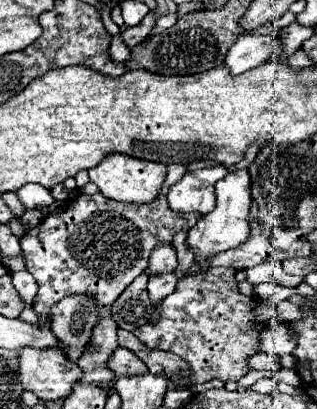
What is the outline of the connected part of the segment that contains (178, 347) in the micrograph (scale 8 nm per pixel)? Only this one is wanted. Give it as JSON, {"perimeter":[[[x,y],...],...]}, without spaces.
{"perimeter":[[[207,269],[181,277],[175,291],[157,305],[159,319],[143,325],[135,335],[149,349],[171,351],[187,361],[193,383],[205,383],[209,379],[239,381],[249,371],[247,357],[259,349],[259,333],[253,329],[253,303],[255,299],[239,293],[235,269]]]}

